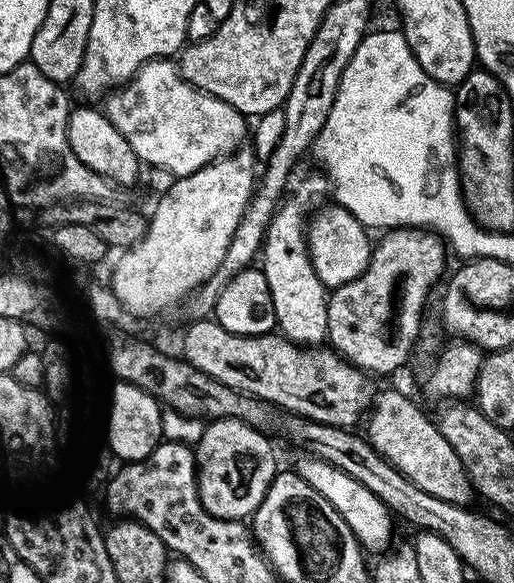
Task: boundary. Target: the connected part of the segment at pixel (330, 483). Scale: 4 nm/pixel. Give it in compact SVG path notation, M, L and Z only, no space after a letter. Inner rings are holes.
M316 457L305 458L307 459L299 460L297 467L295 466L296 474L300 475L303 481L307 481L307 485L311 485L323 497L327 497L327 501L331 501L339 517L347 521L351 533L355 533L355 537L366 552L384 552L390 546L389 538L393 535L393 522L395 522L394 516L385 503L379 501L379 497L375 497L375 493L371 493L367 485L359 485L355 477L347 477L343 469Z

